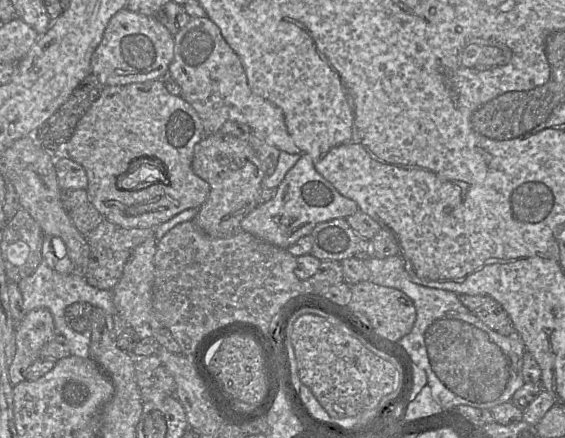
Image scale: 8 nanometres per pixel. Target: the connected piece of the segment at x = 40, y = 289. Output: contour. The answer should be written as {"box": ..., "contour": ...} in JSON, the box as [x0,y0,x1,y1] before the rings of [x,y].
{"box":[18,260,128,358],"contour":[[[42,260],[37,269],[31,275],[23,278],[18,283],[18,286],[22,294],[23,308],[25,311],[29,312],[37,308],[46,308],[49,310],[53,317],[56,334],[62,335],[68,340],[72,356],[79,356],[82,358],[90,357],[89,347],[92,332],[90,327],[84,332],[77,332],[68,325],[65,317],[65,309],[70,304],[75,302],[87,302],[112,315],[115,341],[116,334],[121,331],[124,326],[128,326],[123,323],[118,315],[112,290],[99,289],[88,284],[83,275],[77,271],[71,274],[61,274],[51,269],[47,263]]]}

